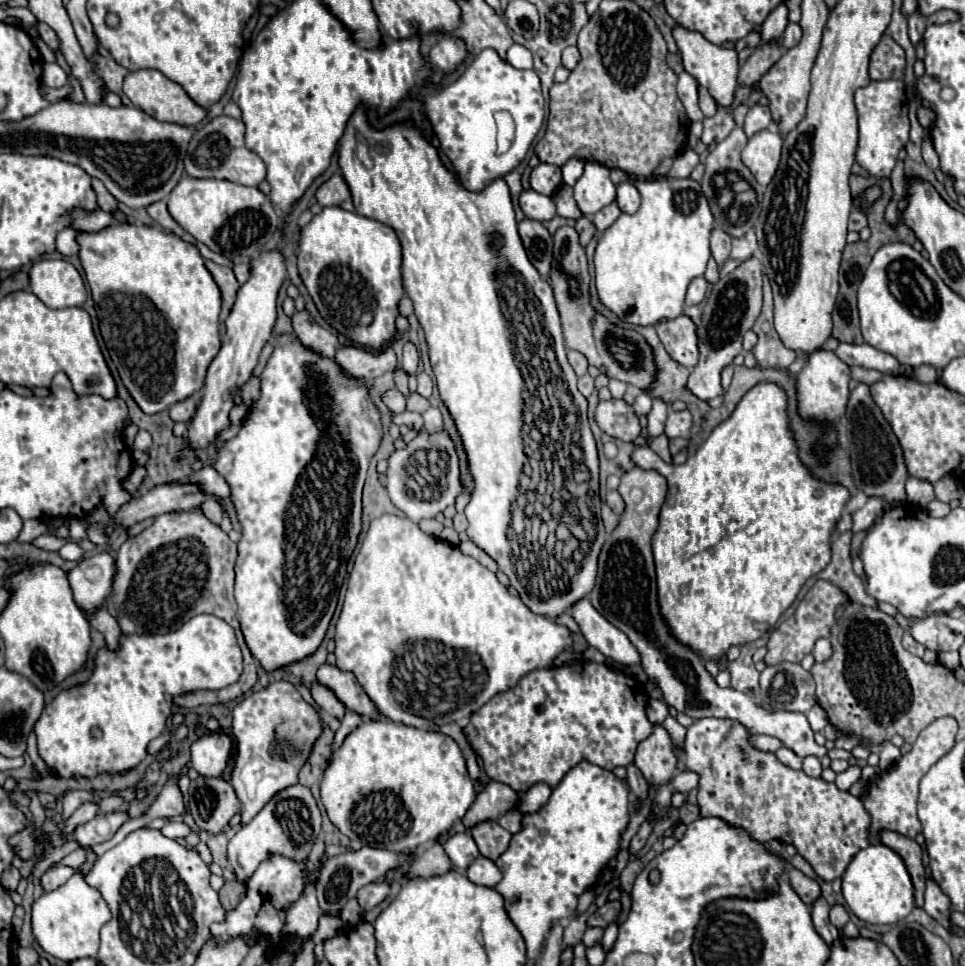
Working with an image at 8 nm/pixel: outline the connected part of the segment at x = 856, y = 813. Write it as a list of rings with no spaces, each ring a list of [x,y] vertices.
[[[707,716],[693,720],[693,724],[687,728],[683,754],[687,770],[699,774],[697,802],[701,816],[727,818],[727,822],[735,822],[735,826],[751,830],[751,834],[755,834],[755,838],[765,844],[777,838],[787,844],[793,844],[823,880],[841,878],[853,856],[869,844],[867,812],[863,810],[861,798],[839,790],[833,782],[807,776],[803,770],[787,768],[783,762],[777,760],[775,752],[761,752],[759,748],[755,748],[749,740],[751,736],[753,734],[749,732],[749,728],[731,718]]]

